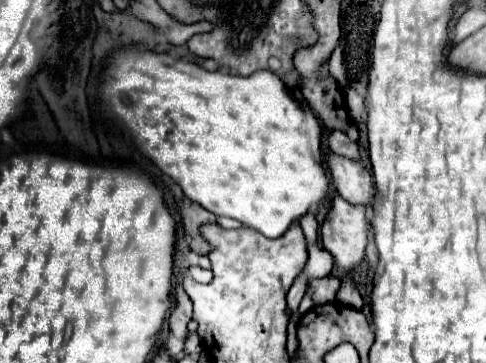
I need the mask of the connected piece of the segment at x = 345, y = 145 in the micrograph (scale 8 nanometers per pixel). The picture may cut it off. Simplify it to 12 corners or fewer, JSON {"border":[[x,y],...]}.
{"border":[[331,131],[329,149],[359,159],[359,147],[343,133]]}

